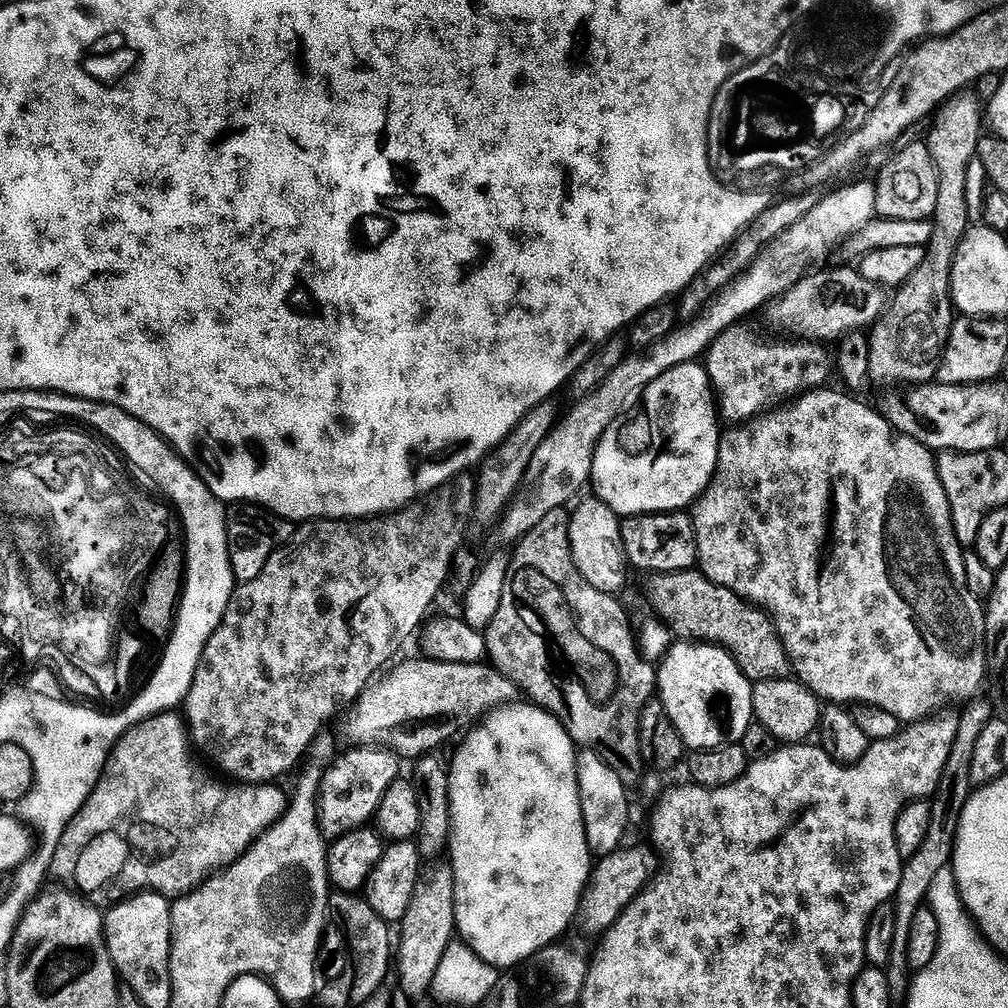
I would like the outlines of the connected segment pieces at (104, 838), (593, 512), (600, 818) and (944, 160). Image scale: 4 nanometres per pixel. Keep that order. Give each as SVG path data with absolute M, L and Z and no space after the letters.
M169 710L160 713L159 716L150 716L140 724L135 724L129 728L123 736L116 742L112 749L108 763L104 765L104 774L100 778L99 784L92 791L86 805L86 812L94 819L100 820L100 829L88 840L88 845L80 852L80 857L76 860L76 884L81 888L79 891L91 900L97 909L104 910L109 906L125 899L131 898L145 890L149 892L159 892L161 896L169 898L179 898L187 896L195 888L199 888L205 880L221 870L229 868L235 864L240 857L247 854L249 848L259 840L263 832L267 832L272 825L280 821L281 816L286 811L285 801L280 801L280 796L275 792L275 787L261 786L259 784L246 784L243 782L230 782L223 784L216 776L211 776L202 765L196 761L197 753L190 739L188 725L183 715L175 716L175 711Z
M596 496L582 501L571 511L568 521L572 561L588 585L601 593L619 595L626 582L626 564L621 548L620 518L611 507Z
M581 751L576 757L576 777L582 802L582 818L586 826L586 842L593 857L601 858L617 851L625 842L624 831L628 828L629 789L618 778L618 774L598 754Z
M961 90L955 96L948 97L931 117L932 129L926 137L930 158L938 174L938 204L936 213L930 219L936 238L936 252L932 252L932 260L936 260L936 271L939 274L951 271L952 259L956 257L960 240L970 227L966 210L966 170L970 162L976 159L976 147L982 135L982 104L970 93Z

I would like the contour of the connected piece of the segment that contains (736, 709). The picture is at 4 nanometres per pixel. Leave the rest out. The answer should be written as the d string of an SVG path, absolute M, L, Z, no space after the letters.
M676 642L668 649L658 664L658 699L666 706L670 722L682 734L689 749L721 748L723 744L739 744L742 734L754 722L752 690L754 684L734 662L730 653L715 644Z

